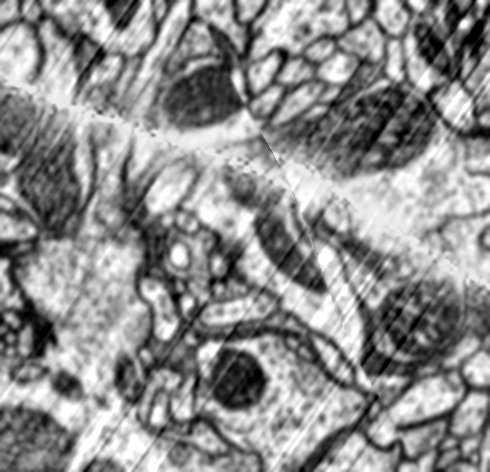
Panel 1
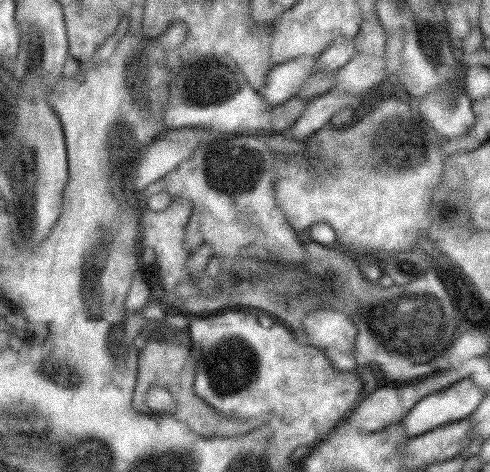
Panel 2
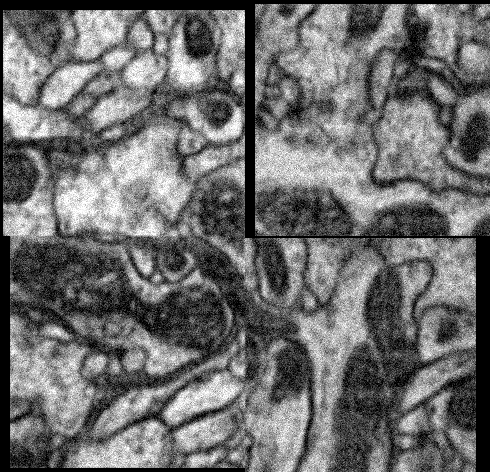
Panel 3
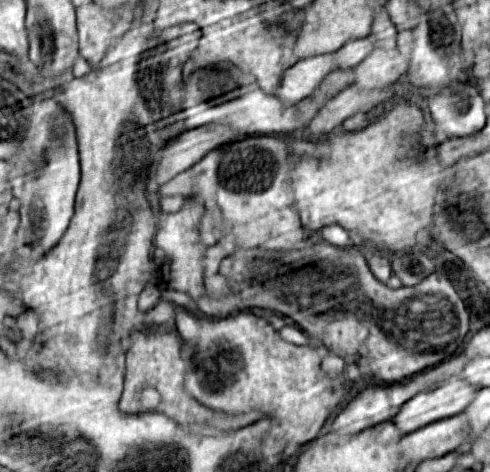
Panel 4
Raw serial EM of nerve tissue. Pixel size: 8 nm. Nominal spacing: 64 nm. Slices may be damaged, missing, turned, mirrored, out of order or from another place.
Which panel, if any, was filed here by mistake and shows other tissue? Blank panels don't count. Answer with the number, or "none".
none

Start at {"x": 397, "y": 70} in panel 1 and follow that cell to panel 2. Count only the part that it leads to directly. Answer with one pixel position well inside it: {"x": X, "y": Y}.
{"x": 393, "y": 54}

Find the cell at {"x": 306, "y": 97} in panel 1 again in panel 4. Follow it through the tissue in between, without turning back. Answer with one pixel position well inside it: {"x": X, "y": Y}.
{"x": 352, "y": 100}

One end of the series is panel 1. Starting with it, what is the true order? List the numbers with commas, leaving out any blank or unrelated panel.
1, 2, 4, 3

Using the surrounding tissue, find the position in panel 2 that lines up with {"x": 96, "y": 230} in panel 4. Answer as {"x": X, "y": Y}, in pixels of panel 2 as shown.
{"x": 84, "y": 229}

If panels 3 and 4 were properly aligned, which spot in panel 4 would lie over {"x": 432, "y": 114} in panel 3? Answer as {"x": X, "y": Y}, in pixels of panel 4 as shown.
{"x": 177, "y": 347}

